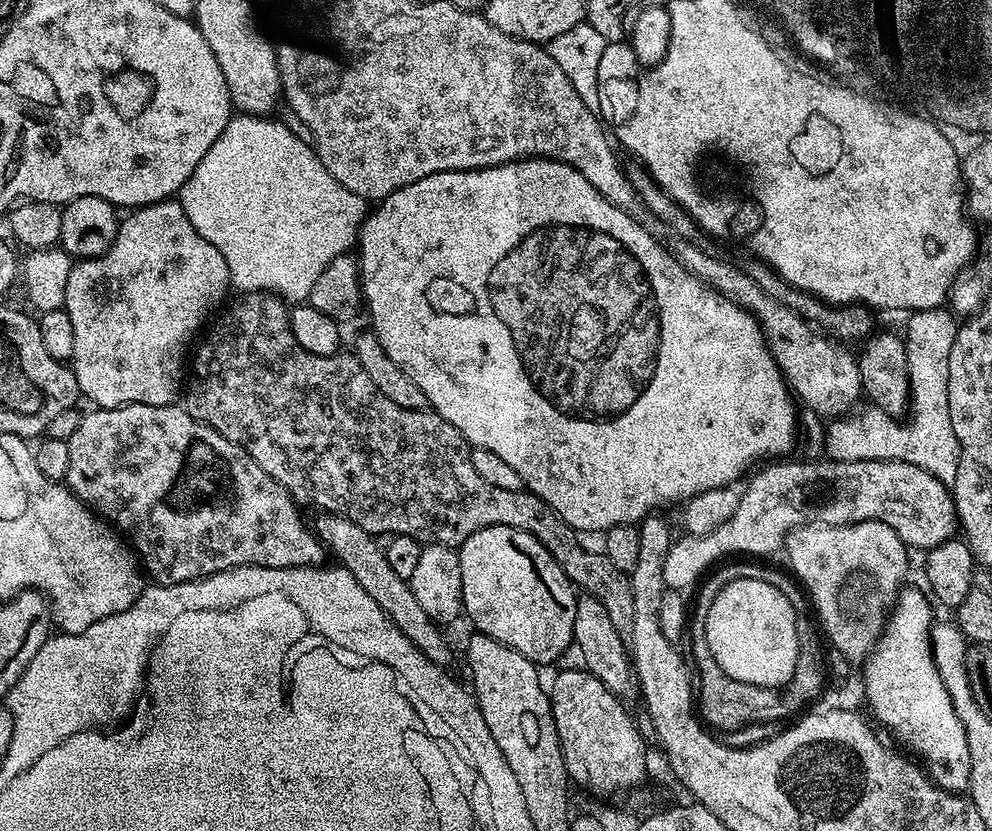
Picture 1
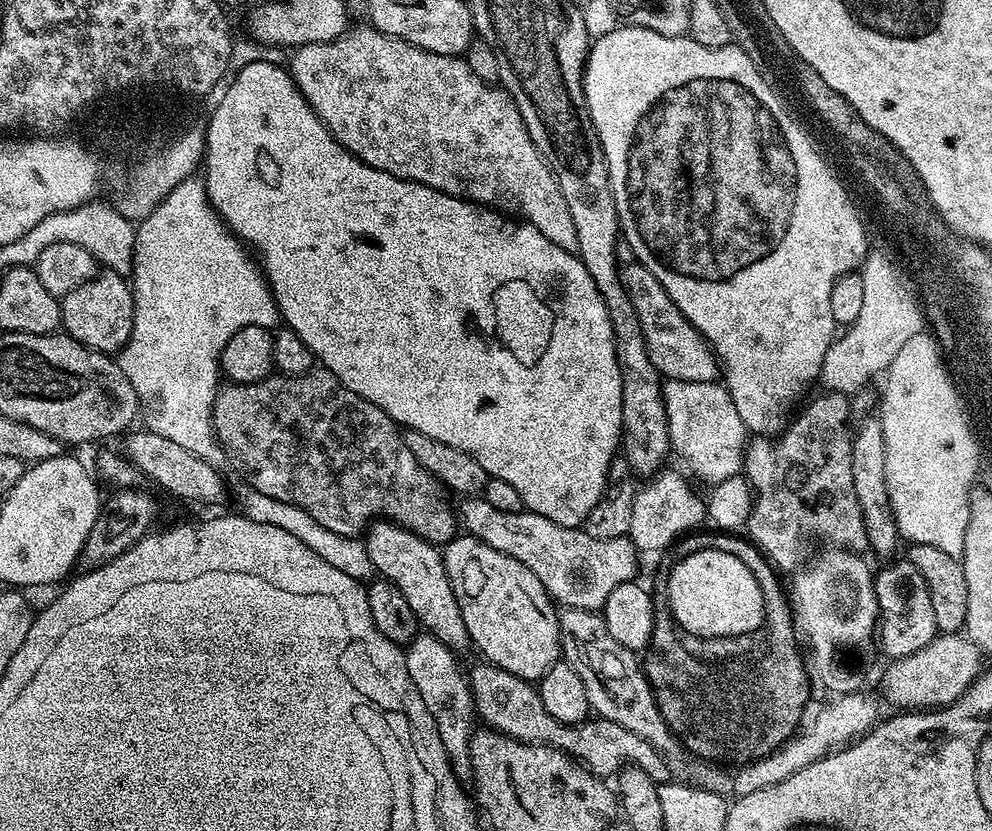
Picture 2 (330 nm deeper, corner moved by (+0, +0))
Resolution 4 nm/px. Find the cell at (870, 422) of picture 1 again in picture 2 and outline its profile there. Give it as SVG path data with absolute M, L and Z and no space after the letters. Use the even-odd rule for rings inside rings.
M927 331L910 338L910 342L898 350L898 358L890 362L887 372L883 373L883 380L884 393L878 396L878 419L882 438L886 438L886 490L890 494L890 506L900 535L908 544L938 546L938 550L946 550L946 554L963 557L966 522L970 522L968 499L972 497L975 485L975 448L964 427L964 420L961 420L952 389L944 380Z

